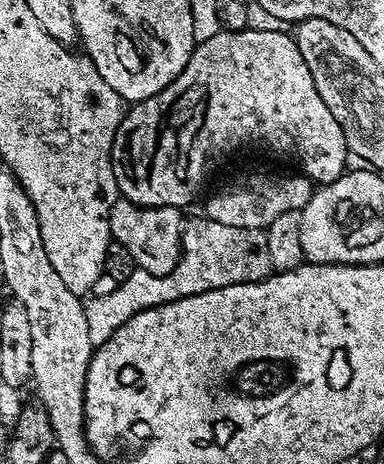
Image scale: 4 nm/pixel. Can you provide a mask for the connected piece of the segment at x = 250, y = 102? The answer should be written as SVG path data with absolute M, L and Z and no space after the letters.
M245 28L243 30L230 30L227 32L219 32L220 34L213 33L211 36L213 38L208 38L205 40L204 43L202 41L195 47L195 49L192 51L192 58L189 60L189 62L186 64L184 71L178 75L177 78L174 79L173 82L164 90L160 91L158 95L154 95L154 97L150 97L142 102L135 103L126 113L124 116L124 119L122 120L114 138L113 146L112 146L112 168L113 168L113 174L115 176L115 182L118 186L119 195L123 198L128 199L132 203L136 204L140 207L152 207L152 208L158 208L158 207L164 207L164 206L175 206L177 208L185 208L184 206L188 205L198 194L200 191L203 191L203 188L205 185L202 182L202 176L204 176L204 172L210 168L210 164L212 164L212 161L216 160L216 158L220 158L222 154L229 154L229 156L233 157L237 150L252 143L256 144L258 142L262 142L266 144L268 147L272 148L273 152L276 154L285 154L288 158L293 158L294 161L297 162L299 169L302 171L304 177L312 179L313 183L319 184L319 185L328 185L332 183L334 180L338 180L341 178L341 176L346 173L346 167L349 165L347 164L348 160L350 160L350 153L348 151L347 146L347 138L344 135L344 130L342 127L338 124L338 120L334 118L334 115L332 112L330 112L330 108L326 104L326 100L322 100L322 96L318 92L318 88L314 84L314 80L310 76L310 68L306 68L306 60L302 60L302 52L298 52L298 44L296 43L295 37L291 33L284 34L285 31L283 29L278 30L257 30L255 28Z

